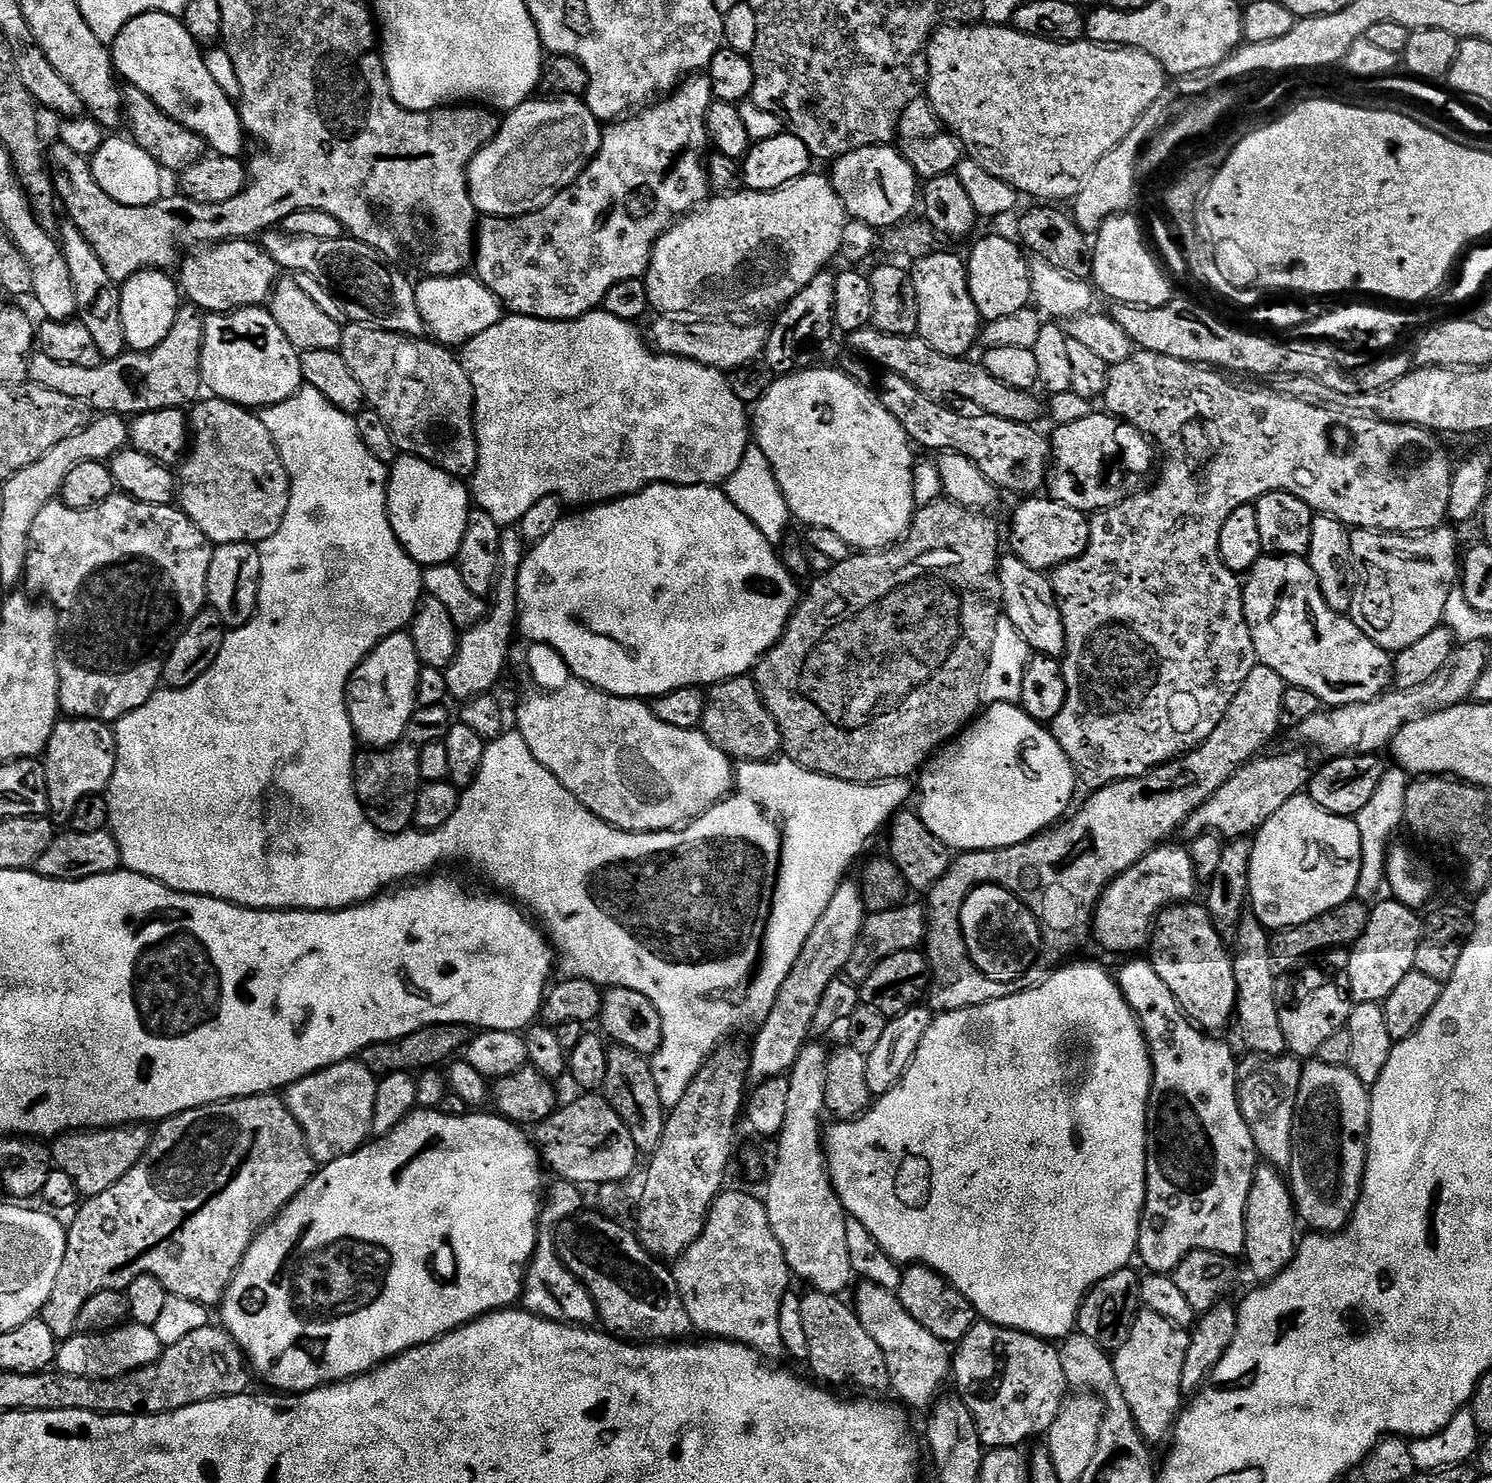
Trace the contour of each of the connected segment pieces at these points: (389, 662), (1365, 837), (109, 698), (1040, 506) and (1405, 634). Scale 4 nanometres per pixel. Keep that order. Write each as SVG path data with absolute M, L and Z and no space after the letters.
M407 631L390 634L352 672L348 680L348 713L352 731L361 745L383 750L397 744L416 711L418 674L422 665Z
M1392 766L1385 771L1383 778L1378 782L1378 790L1374 790L1374 798L1362 806L1362 810L1355 816L1358 834L1362 838L1360 851L1360 873L1356 886L1356 896L1369 898L1386 884L1386 861L1393 843L1392 835L1396 827L1404 824L1404 807L1406 806L1406 790L1410 783L1409 773L1399 766Z
M114 494L106 498L106 502L90 506L86 510L74 510L58 498L42 506L38 518L34 518L34 526L30 526L28 557L24 563L23 579L28 580L29 593L44 592L43 599L56 609L59 627L63 631L64 628L68 631L68 641L65 644L63 641L59 645L56 662L60 679L60 710L65 717L115 722L122 719L127 712L138 710L138 706L142 706L158 691L164 675L164 662L168 659L168 653L172 651L172 645L183 634L188 621L195 618L199 612L205 611L213 551L214 545L206 538L206 534L202 534L202 530L194 526L192 519L172 504L138 502L132 496Z
M1024 498L1012 516L1011 555L1023 564L1048 574L1053 568L1078 558L1090 542L1090 520L1087 515L1051 498Z
M1448 526L1436 528L1433 532L1423 534L1401 534L1398 532L1378 532L1370 528L1358 528L1352 532L1352 564L1356 567L1357 586L1356 593L1352 599L1352 611L1350 618L1379 648L1385 648L1389 654L1395 654L1406 650L1406 646L1414 646L1418 638L1426 638L1430 630L1441 627L1444 622L1444 611L1446 610L1446 598L1450 596L1450 590L1458 580L1458 552L1456 556L1456 536L1448 529Z

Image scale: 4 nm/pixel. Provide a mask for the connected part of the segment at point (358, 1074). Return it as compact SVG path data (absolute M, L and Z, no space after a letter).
M349 1058L331 1064L328 1068L320 1068L317 1072L311 1072L309 1076L303 1076L301 1080L288 1085L286 1089L288 1109L290 1114L294 1114L298 1126L302 1126L308 1149L316 1159L317 1165L329 1164L330 1161L342 1158L348 1152L357 1152L359 1148L364 1147L372 1128L377 1083L377 1073L368 1069L359 1059Z

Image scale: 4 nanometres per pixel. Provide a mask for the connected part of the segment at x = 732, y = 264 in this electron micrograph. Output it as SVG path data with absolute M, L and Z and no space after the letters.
M809 174L790 182L785 188L780 188L776 192L749 192L747 190L737 190L713 195L704 201L700 207L695 208L686 216L681 216L671 228L656 239L656 245L652 251L652 263L649 264L647 272L642 279L646 286L648 303L651 311L656 314L663 314L668 318L732 318L735 312L764 312L767 308L773 310L794 299L820 272L829 267L832 259L840 256L842 246L842 230L849 222L848 211L844 209L842 198L834 190L831 179L827 175L816 176Z

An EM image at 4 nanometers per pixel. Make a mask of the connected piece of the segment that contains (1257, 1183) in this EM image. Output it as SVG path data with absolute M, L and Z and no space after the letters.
M1264 1162L1257 1167L1244 1215L1243 1259L1248 1259L1248 1268L1257 1276L1257 1281L1267 1282L1274 1279L1294 1258L1298 1235L1298 1213L1292 1201L1292 1190L1285 1173L1279 1168Z

